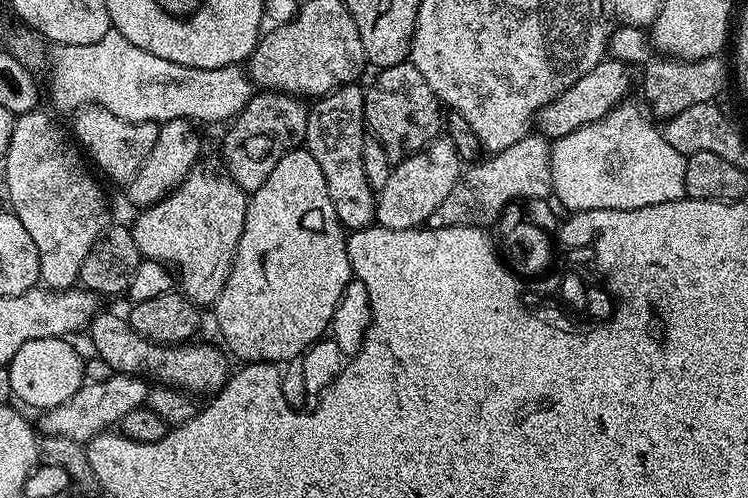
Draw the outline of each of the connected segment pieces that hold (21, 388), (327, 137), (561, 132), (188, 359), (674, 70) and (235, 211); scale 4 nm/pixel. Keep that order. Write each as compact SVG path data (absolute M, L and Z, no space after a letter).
M59 336L28 340L26 346L22 346L18 354L14 354L12 363L7 367L13 387L13 397L17 401L20 399L22 403L36 408L35 410L47 410L66 403L86 383L85 357L76 353L72 342L71 339Z
M359 83L348 84L345 88L334 90L328 96L319 97L311 105L306 126L307 150L310 154L314 154L314 162L322 166L322 174L326 178L326 190L330 194L330 202L334 202L334 214L338 214L341 224L348 230L373 227L378 199L370 182L366 182L366 170L362 170L362 146L366 139L366 125L364 123L365 89L360 87Z
M600 60L598 66L590 70L590 74L582 74L582 78L574 82L574 86L568 87L554 102L542 108L534 121L537 131L549 140L555 140L600 120L627 97L625 95L632 88L632 76L628 72L631 72L629 65L622 60Z
M97 311L86 329L86 335L92 339L92 344L96 347L93 348L95 355L106 361L112 367L113 373L129 372L132 376L142 376L152 382L180 388L197 398L219 392L230 375L229 357L219 347L216 349L212 344L196 344L197 342L171 346L154 344L145 336L137 334L123 315L115 316L112 312Z
M711 56L705 60L655 59L644 68L644 100L648 103L647 111L653 117L661 116L664 122L671 116L682 114L682 110L690 110L690 106L713 103L728 80L728 72L720 56Z
M196 166L168 195L156 204L136 212L136 221L130 224L132 237L143 259L157 260L171 269L178 281L179 291L187 300L197 306L215 305L218 294L222 294L222 286L226 286L232 259L236 256L238 242L242 238L248 197L249 193L243 192L238 182L228 177L227 172Z

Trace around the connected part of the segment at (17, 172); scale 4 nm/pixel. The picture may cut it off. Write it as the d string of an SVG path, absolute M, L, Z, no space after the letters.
M37 110L16 117L14 131L7 154L2 157L2 164L10 210L29 231L30 238L39 250L41 283L51 291L64 291L73 287L79 281L80 266L86 254L110 222L106 196L90 172L91 167L83 153L71 140L69 133L67 136L52 117L43 110Z

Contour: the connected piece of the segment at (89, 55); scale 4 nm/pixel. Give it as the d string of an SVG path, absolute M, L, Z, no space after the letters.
M114 30L102 34L98 42L90 46L55 45L52 52L52 100L64 112L69 114L85 106L95 106L110 110L114 118L122 118L131 124L159 124L166 120L184 119L191 122L205 120L216 124L219 120L231 121L248 105L254 94L254 85L243 67L231 64L221 68L191 68L178 66L178 62L166 62L146 50L138 50L134 42L126 42L122 34Z

